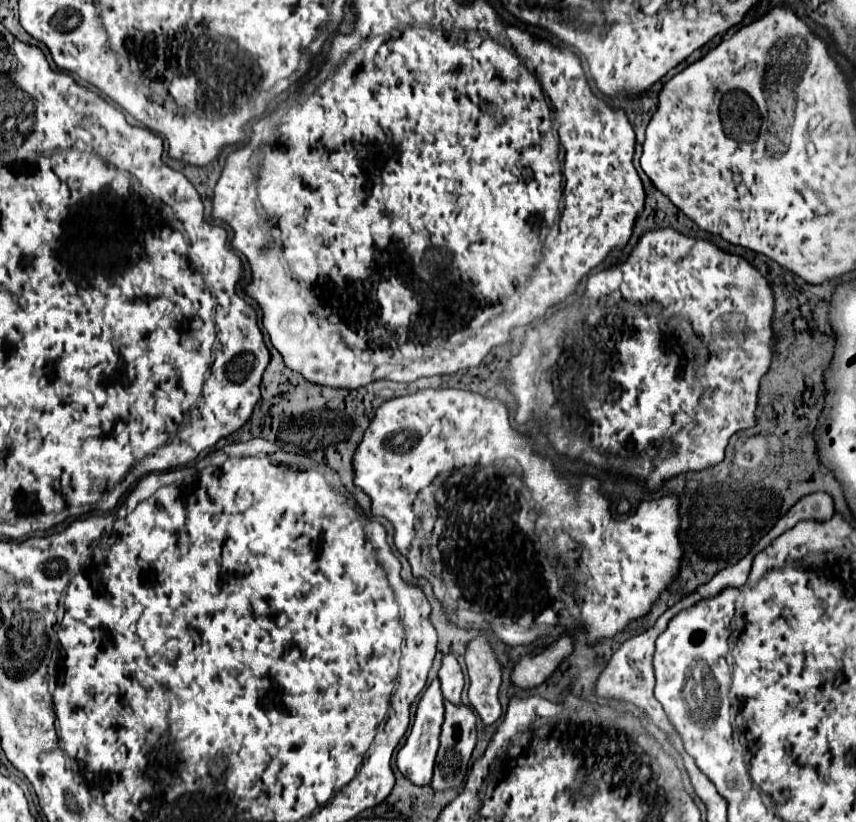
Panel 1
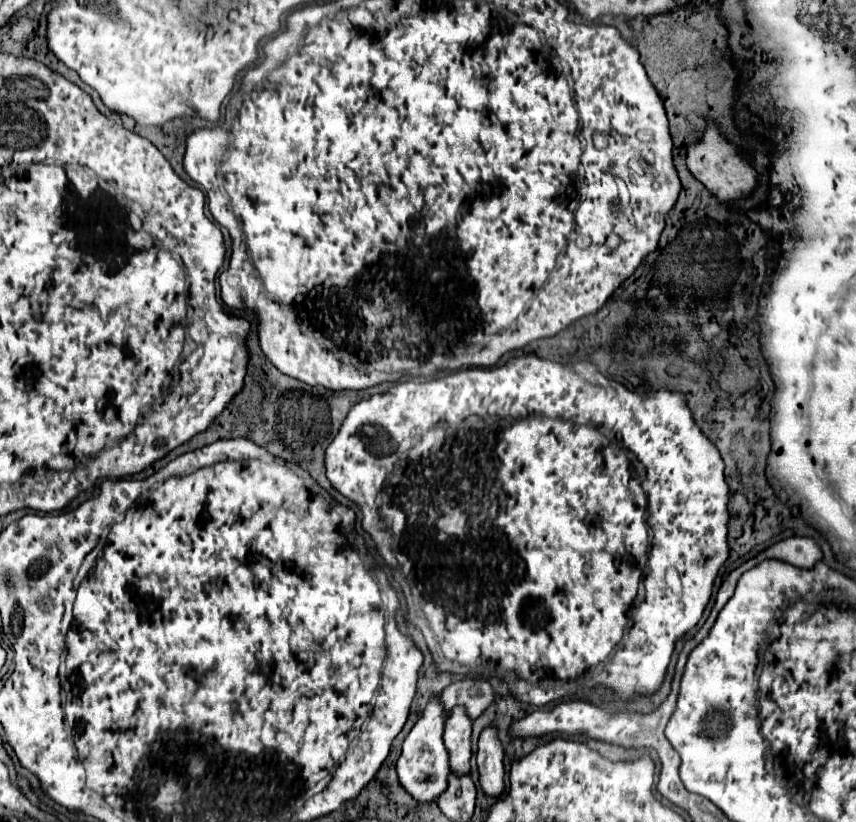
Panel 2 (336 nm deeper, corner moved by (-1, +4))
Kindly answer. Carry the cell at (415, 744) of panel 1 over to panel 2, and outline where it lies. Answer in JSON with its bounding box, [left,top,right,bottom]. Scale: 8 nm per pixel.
[396,696,450,802]

